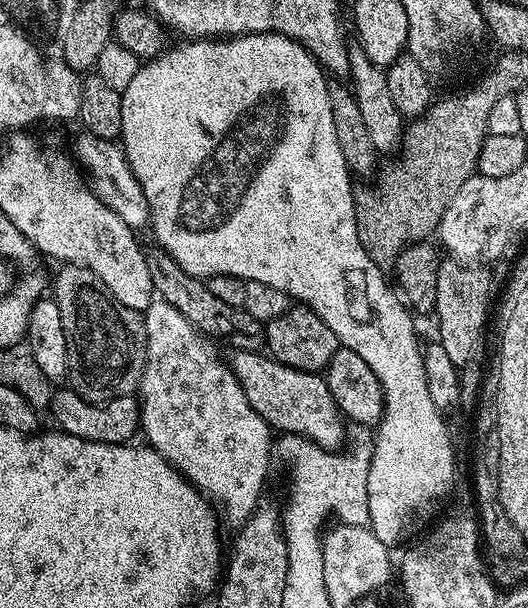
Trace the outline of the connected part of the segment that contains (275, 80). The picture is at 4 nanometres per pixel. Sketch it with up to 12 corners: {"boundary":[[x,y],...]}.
{"boundary":[[279,32],[121,95],[154,243],[312,308],[383,387],[369,527],[455,484],[416,317],[357,238],[325,69]]}

